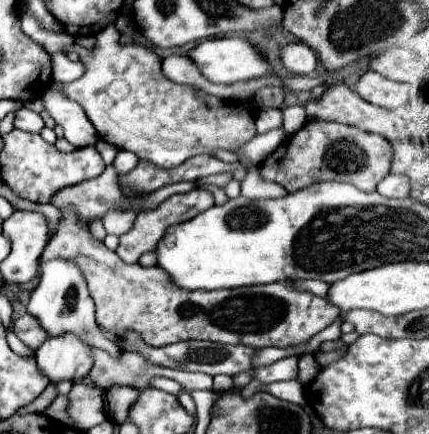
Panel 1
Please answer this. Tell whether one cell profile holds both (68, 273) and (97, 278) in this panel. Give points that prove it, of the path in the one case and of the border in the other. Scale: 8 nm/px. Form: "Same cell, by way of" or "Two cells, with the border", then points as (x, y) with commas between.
Two cells, with the border (41, 263), (53, 259), (72, 259), (73, 263), (80, 267), (81, 273), (83, 273), (86, 279), (89, 293), (92, 300), (94, 300), (96, 318)

